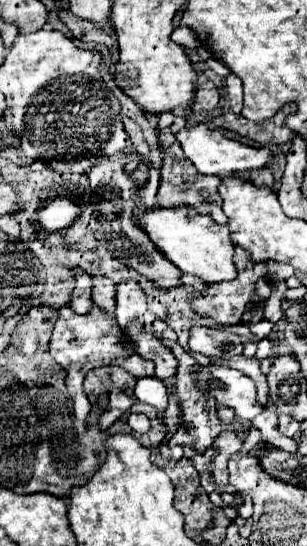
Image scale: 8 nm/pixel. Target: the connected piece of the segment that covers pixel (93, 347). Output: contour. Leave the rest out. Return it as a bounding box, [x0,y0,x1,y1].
[49,306,155,420]

